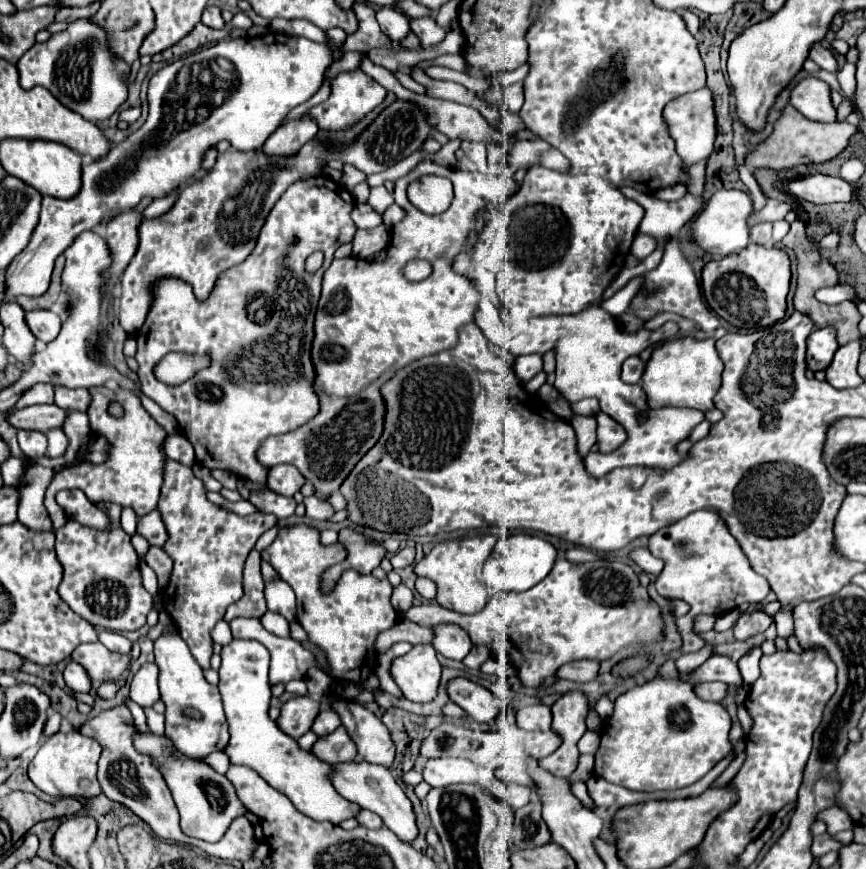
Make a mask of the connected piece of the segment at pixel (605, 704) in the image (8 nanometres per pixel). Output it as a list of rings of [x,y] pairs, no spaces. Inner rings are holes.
[[[603,694],[603,696],[597,700],[595,710],[597,710],[597,714],[599,714],[603,720],[611,716],[611,712],[613,712],[613,704],[611,704],[611,700],[607,698],[607,694]],[[597,706],[601,706],[601,708],[597,708]]]

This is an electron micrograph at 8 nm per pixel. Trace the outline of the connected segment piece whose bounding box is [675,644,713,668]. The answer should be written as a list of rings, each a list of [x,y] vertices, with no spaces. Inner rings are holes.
[[[705,644],[699,652],[695,652],[695,654],[685,654],[685,656],[681,656],[681,658],[677,658],[677,668],[697,668],[697,666],[701,666],[709,656],[713,654],[713,646],[711,644]]]

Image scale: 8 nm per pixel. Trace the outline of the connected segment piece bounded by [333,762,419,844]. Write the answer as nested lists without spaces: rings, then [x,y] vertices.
[[[367,762],[337,764],[335,774],[333,774],[333,786],[343,798],[359,804],[365,810],[371,810],[371,812],[379,814],[381,820],[385,822],[385,826],[393,834],[397,834],[401,840],[405,840],[407,844],[411,844],[417,838],[419,828],[417,828],[417,818],[415,818],[415,812],[413,812],[413,804],[405,796],[403,788],[395,782],[395,778],[391,776],[391,772],[387,768],[367,764]]]

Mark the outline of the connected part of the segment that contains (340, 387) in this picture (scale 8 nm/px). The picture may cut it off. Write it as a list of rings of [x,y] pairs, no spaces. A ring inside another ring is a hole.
[[[421,160],[407,176],[395,182],[393,196],[405,210],[405,218],[391,230],[389,258],[381,264],[351,258],[333,260],[323,274],[323,290],[313,324],[313,386],[317,392],[351,398],[357,400],[357,404],[343,404],[341,420],[345,422],[341,424],[339,418],[315,416],[287,434],[265,438],[257,450],[257,460],[265,468],[293,464],[305,476],[305,480],[313,484],[315,496],[323,502],[329,500],[331,492],[339,490],[353,466],[381,436],[385,414],[381,386],[405,364],[441,350],[449,350],[453,344],[457,344],[457,328],[473,320],[479,294],[465,276],[451,270],[451,260],[463,250],[469,232],[477,230],[477,224],[483,226],[475,214],[481,208],[497,206],[513,192],[515,182],[511,178],[503,180],[479,172],[449,170],[431,160]],[[421,174],[443,174],[453,182],[455,196],[451,208],[439,216],[421,212],[407,198],[407,186]],[[411,260],[431,262],[433,274],[421,282],[407,280],[403,276],[403,266]]]

